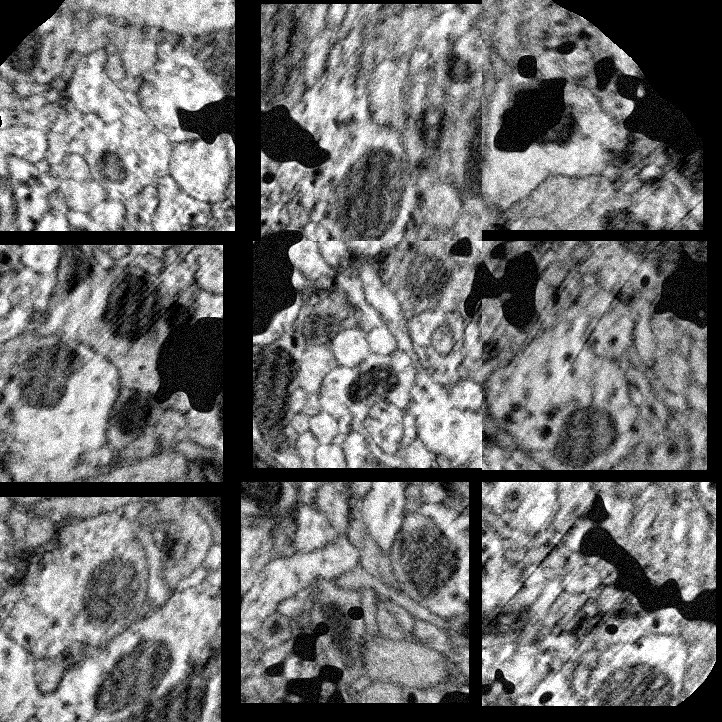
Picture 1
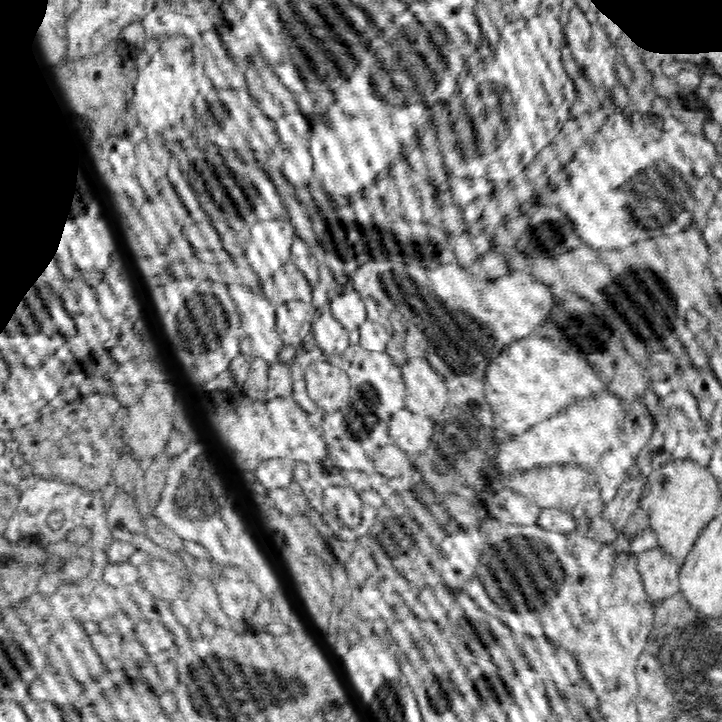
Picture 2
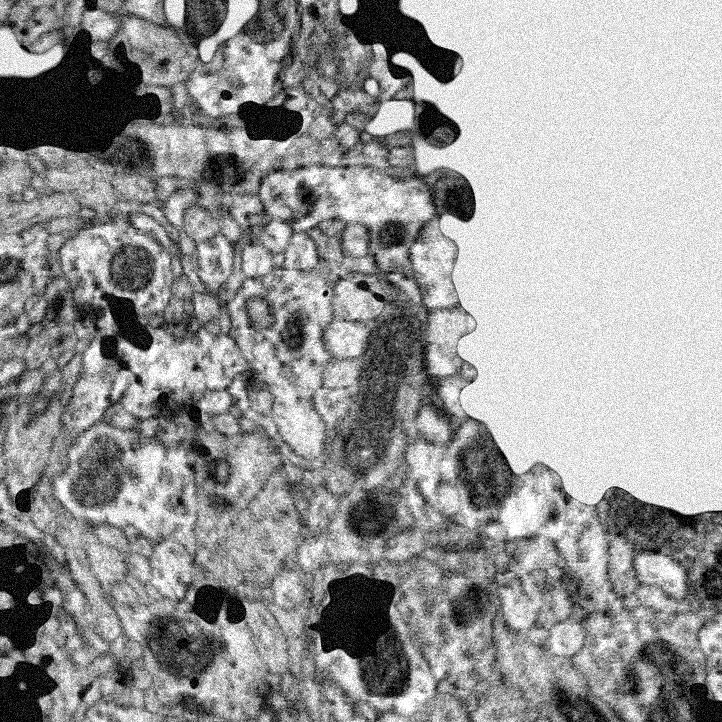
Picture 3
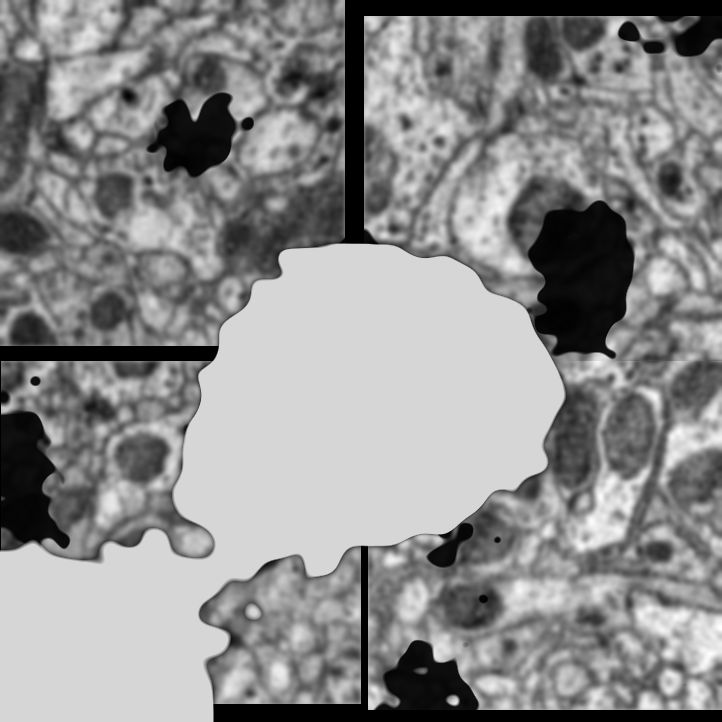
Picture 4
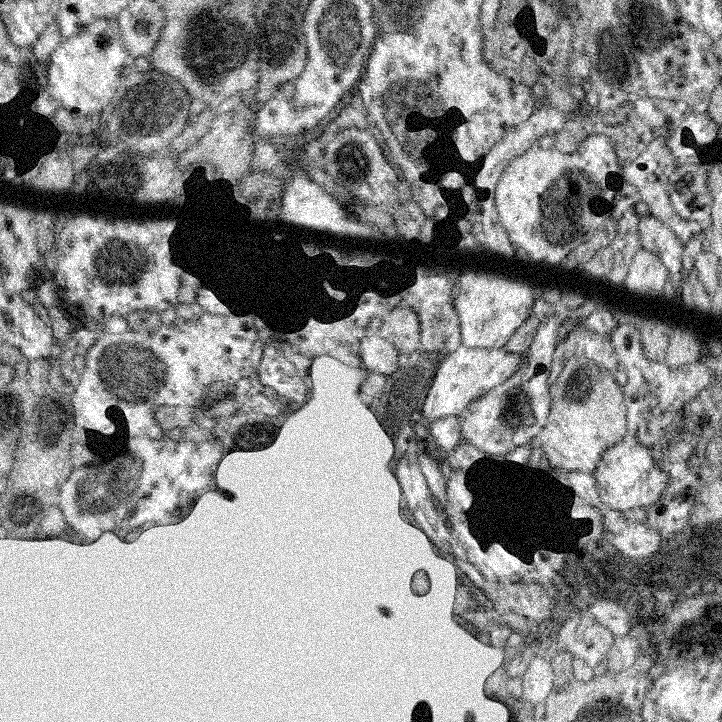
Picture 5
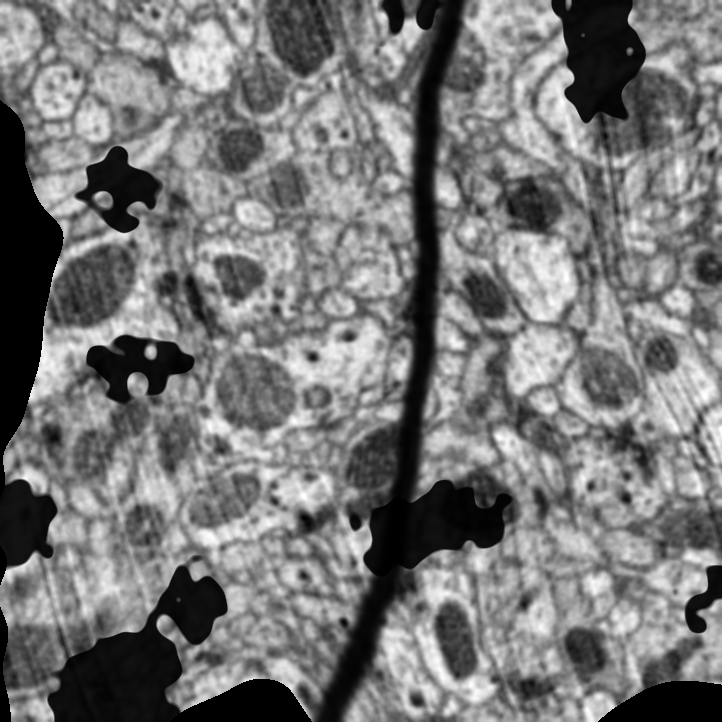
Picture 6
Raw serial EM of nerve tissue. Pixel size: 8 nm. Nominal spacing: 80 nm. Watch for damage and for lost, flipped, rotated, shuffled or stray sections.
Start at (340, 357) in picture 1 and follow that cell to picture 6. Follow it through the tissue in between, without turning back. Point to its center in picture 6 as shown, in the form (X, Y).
(445, 336)

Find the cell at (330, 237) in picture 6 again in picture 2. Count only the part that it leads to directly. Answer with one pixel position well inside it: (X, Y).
(287, 284)

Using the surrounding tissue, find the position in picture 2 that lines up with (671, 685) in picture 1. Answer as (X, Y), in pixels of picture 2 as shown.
(1, 338)

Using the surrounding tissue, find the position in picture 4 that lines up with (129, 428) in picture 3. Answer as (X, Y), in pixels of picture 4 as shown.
(166, 509)

